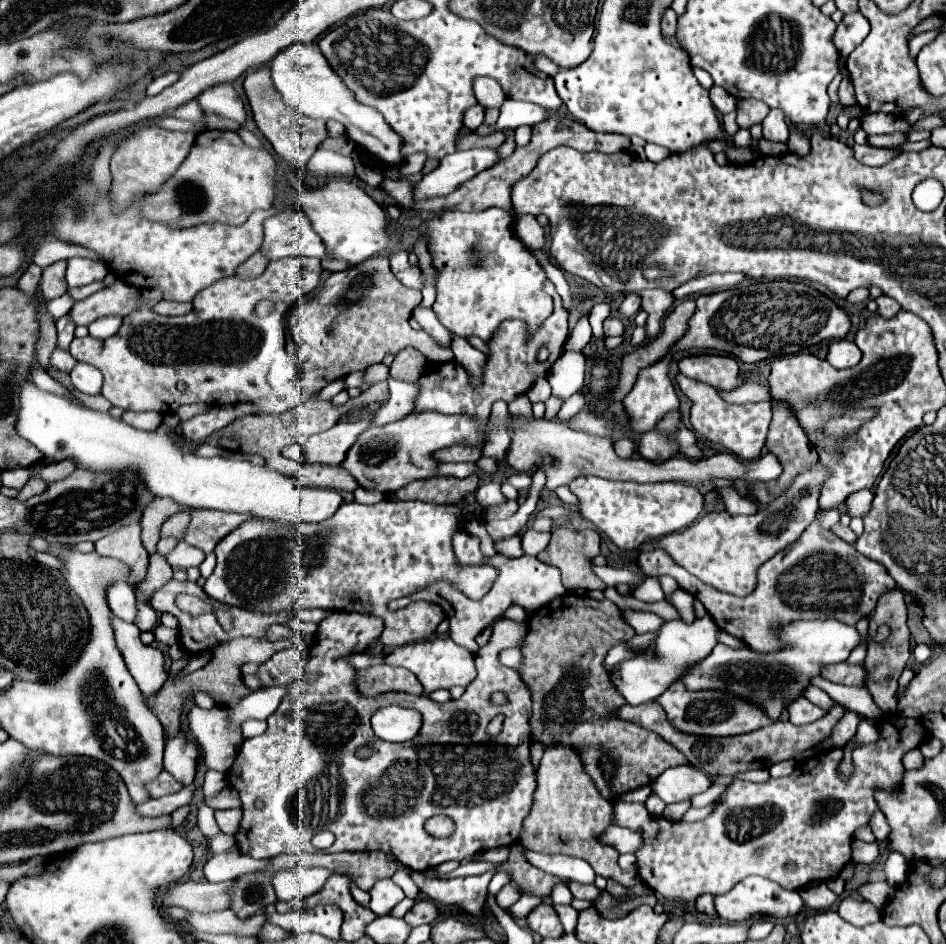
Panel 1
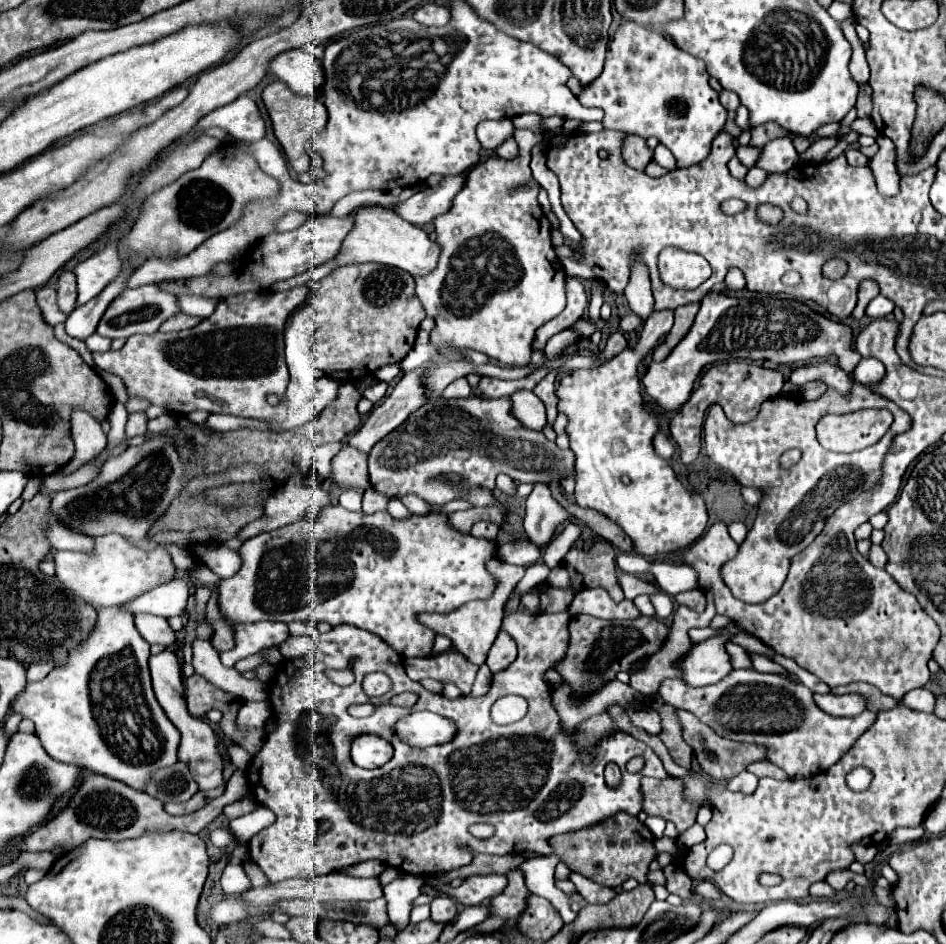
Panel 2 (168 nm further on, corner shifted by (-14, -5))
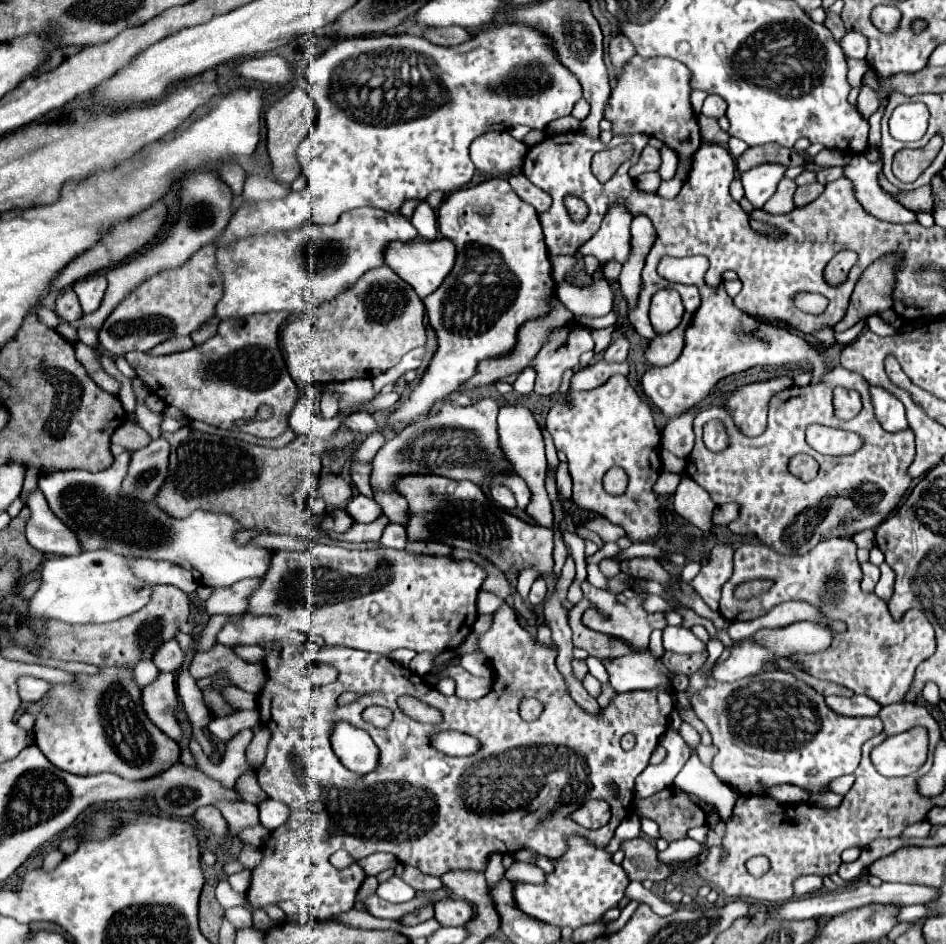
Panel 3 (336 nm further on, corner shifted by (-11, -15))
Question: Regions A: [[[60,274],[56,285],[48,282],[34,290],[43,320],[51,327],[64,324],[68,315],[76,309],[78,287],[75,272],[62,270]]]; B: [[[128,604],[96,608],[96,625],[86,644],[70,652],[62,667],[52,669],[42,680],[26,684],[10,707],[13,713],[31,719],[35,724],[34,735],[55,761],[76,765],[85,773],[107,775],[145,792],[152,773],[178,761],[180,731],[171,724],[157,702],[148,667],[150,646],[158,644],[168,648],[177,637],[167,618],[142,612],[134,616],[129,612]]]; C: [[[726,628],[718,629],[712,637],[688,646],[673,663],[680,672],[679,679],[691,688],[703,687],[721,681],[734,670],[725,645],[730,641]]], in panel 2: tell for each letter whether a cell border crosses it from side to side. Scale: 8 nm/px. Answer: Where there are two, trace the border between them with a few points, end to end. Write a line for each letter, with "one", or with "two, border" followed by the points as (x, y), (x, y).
A: two, border (55, 285), (57, 306), (67, 316)
B: two, border (134, 616), (134, 626), (149, 646)
C: one

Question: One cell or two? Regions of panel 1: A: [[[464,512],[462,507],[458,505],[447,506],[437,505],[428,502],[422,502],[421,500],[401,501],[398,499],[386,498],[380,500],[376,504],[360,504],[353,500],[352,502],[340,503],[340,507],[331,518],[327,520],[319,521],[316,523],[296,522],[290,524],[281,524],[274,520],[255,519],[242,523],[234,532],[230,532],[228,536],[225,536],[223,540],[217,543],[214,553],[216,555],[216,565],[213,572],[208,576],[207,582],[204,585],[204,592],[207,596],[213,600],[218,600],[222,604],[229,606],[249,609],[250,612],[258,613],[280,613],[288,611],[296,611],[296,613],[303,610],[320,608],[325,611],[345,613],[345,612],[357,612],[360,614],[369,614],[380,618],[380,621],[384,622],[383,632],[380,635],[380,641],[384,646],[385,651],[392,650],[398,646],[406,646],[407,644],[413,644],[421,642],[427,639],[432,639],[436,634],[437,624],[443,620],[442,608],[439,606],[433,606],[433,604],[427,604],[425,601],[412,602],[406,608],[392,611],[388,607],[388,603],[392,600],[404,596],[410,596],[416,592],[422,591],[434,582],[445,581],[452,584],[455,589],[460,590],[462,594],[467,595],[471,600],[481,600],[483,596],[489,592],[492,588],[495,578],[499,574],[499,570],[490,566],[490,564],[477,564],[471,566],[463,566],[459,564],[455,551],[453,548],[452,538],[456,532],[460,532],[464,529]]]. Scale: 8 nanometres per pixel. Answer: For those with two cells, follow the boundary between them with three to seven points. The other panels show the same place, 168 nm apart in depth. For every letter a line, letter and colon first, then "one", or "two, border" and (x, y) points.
A: one

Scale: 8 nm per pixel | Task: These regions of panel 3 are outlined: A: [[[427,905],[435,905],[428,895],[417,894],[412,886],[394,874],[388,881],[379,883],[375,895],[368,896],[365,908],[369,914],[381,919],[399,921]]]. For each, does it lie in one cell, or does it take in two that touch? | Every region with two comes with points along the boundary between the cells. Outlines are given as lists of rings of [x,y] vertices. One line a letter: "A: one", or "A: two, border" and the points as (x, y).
A: two, border (376, 894), (391, 902), (409, 900), (417, 895)

